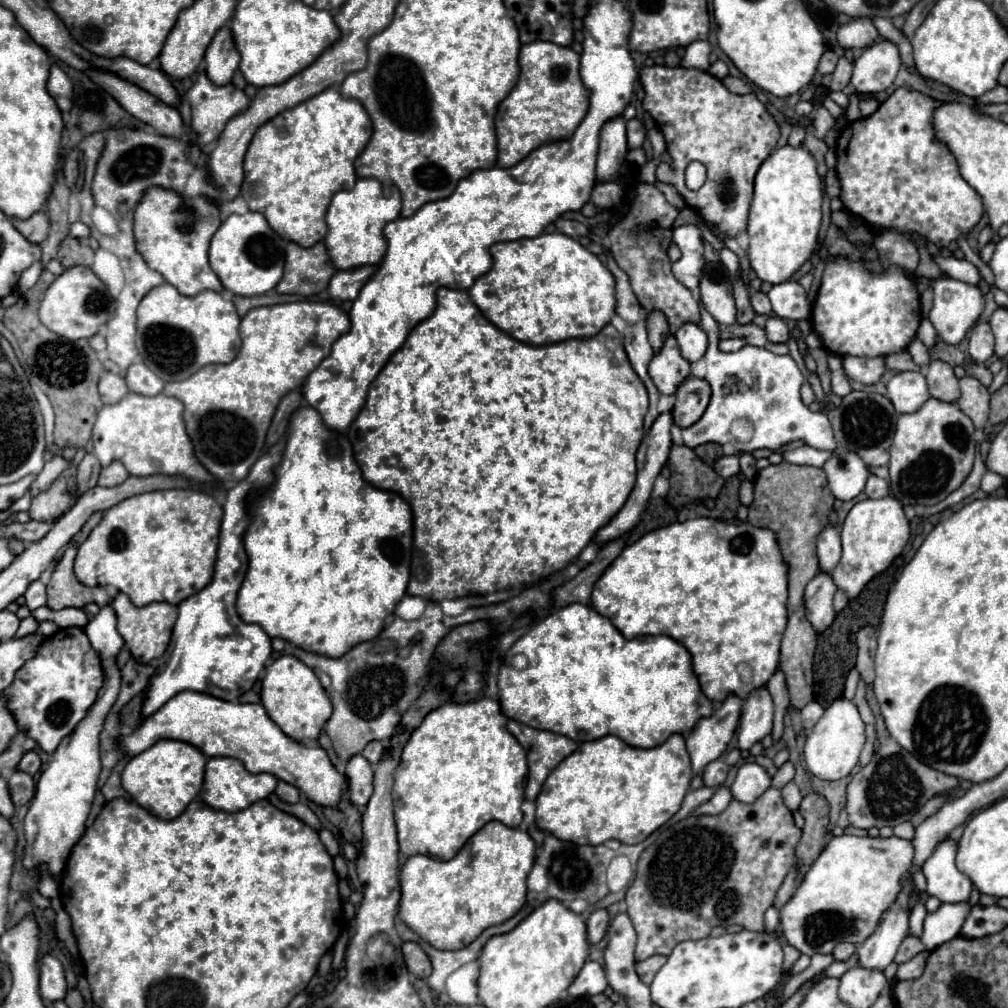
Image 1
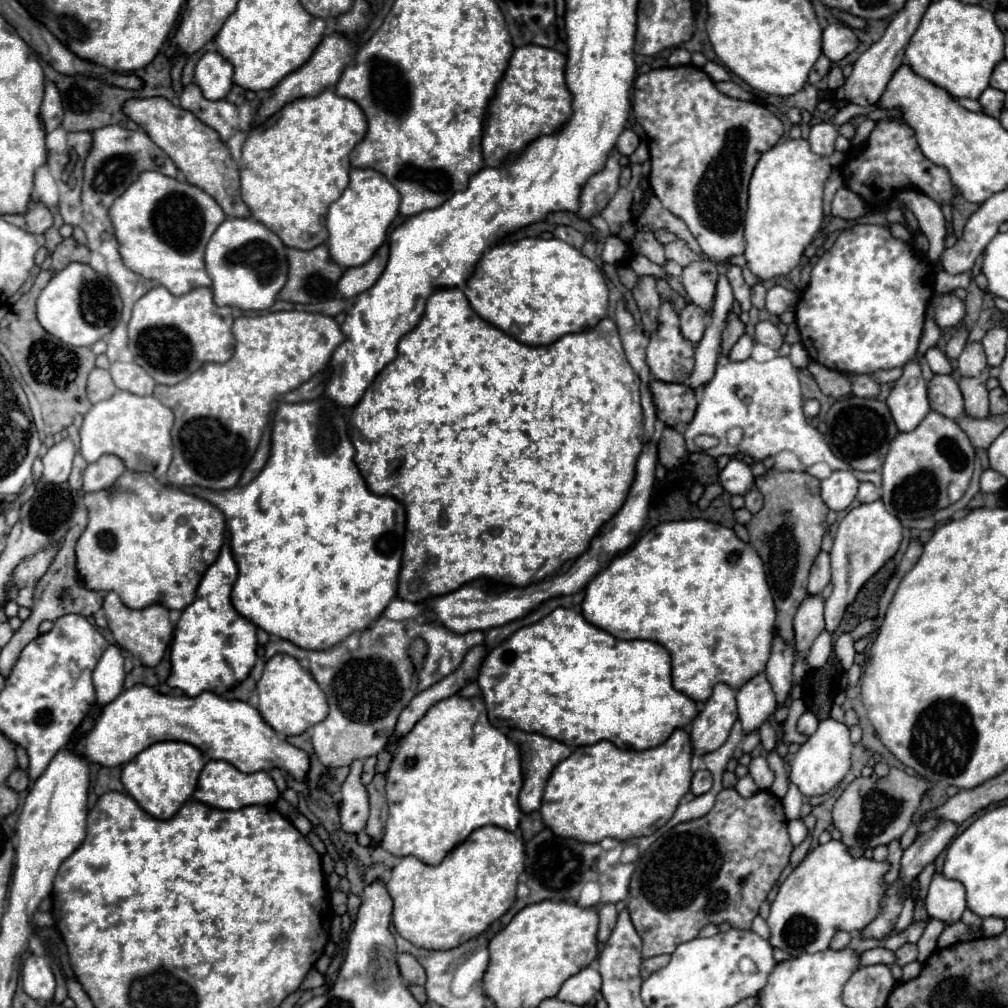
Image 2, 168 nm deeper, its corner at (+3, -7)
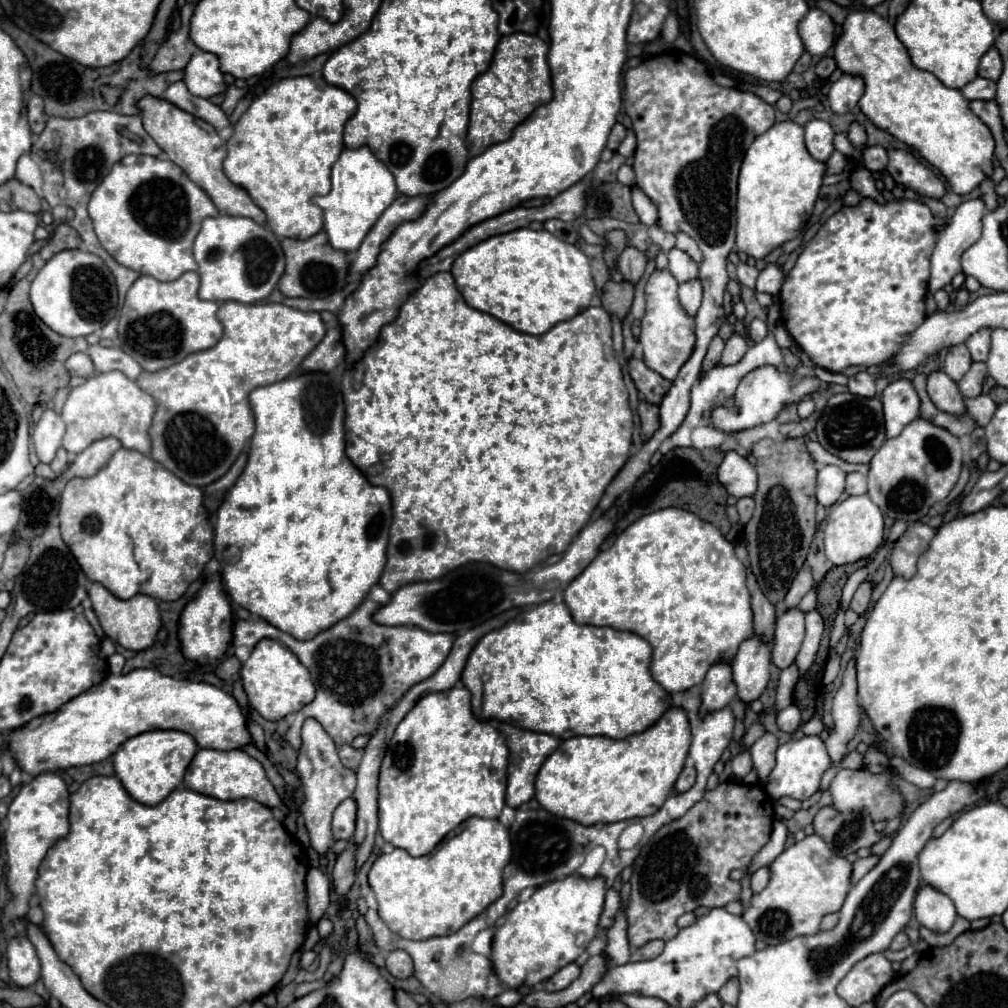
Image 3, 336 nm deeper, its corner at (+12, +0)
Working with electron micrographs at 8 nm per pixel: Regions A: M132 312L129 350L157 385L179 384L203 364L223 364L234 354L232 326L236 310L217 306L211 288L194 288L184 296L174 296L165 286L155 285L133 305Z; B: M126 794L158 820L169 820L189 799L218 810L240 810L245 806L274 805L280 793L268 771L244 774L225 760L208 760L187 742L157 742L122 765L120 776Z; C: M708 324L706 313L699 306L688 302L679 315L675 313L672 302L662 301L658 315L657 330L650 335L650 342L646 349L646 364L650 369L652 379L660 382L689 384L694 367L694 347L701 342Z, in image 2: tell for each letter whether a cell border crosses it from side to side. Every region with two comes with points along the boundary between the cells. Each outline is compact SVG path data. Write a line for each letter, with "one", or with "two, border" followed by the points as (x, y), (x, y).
A: one
B: two, border (206, 761), (200, 769), (197, 783), (192, 793), (193, 797)
C: two, border (678, 315), (680, 333), (693, 347)

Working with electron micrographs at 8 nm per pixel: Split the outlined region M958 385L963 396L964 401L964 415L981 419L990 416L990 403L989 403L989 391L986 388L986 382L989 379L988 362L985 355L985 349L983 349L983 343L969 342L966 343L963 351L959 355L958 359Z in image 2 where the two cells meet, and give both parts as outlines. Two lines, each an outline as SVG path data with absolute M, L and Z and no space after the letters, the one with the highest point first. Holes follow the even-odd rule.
M981 341L966 343L957 362L958 368L956 370L958 370L960 377L980 376L983 371L989 368Z
M988 369L980 376L960 377L958 385L964 401L964 415L981 419L990 416L989 391L986 382L990 374Z

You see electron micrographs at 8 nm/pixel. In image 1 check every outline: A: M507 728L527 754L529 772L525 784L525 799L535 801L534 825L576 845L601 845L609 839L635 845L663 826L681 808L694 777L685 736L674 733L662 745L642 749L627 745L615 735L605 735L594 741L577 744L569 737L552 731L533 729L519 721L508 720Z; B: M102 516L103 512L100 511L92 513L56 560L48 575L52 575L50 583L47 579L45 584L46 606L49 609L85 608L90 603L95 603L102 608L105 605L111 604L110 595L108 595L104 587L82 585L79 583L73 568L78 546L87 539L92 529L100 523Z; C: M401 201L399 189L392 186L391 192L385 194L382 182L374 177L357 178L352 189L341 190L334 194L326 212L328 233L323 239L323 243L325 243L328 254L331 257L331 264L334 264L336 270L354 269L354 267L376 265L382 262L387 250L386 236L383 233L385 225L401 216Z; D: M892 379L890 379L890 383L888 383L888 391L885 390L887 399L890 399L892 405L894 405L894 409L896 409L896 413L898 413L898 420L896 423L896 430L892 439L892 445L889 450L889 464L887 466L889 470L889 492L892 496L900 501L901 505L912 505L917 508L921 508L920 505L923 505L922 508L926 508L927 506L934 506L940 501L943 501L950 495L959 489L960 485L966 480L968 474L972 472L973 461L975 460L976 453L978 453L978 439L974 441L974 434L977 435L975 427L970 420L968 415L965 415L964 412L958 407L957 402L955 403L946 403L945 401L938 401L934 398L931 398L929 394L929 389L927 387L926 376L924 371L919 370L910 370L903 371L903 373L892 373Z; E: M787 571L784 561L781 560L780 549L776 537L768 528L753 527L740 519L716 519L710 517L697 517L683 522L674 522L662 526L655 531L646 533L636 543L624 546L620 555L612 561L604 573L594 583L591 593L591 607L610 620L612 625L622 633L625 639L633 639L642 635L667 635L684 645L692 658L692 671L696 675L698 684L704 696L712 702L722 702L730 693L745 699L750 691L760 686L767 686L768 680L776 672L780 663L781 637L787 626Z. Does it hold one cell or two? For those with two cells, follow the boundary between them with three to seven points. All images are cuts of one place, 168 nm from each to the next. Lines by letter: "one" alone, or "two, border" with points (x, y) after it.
A: two, border (578, 745), (543, 780), (535, 800)
B: one
C: one
D: two, border (930, 398), (914, 412), (899, 415)
E: one

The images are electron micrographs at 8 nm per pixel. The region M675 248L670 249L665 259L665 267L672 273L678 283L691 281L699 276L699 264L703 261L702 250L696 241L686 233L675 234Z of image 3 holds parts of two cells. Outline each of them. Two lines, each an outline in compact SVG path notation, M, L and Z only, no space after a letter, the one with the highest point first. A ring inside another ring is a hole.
M678 233L675 234L675 248L680 249L680 251L684 251L689 257L693 259L693 261L696 261L696 263L702 263L703 261L703 254L702 250L698 248L698 245L696 244L696 241L692 239L689 235L686 235L686 233Z
M672 248L665 256L670 263L665 263L665 267L672 273L678 283L691 281L699 276L699 263L693 261L684 251L678 248Z

